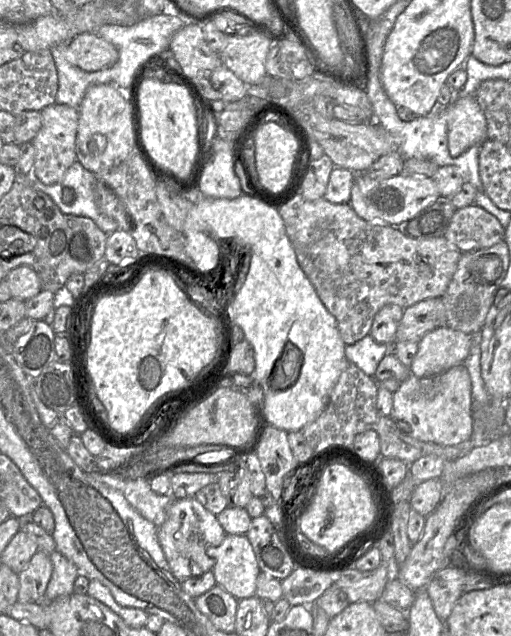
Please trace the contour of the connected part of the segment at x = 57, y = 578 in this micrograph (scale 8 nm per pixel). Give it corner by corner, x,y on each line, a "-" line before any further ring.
57,550
50,554
53,571
46,592
39,603
48,605
53,600
74,592
74,582
79,570
74,563

